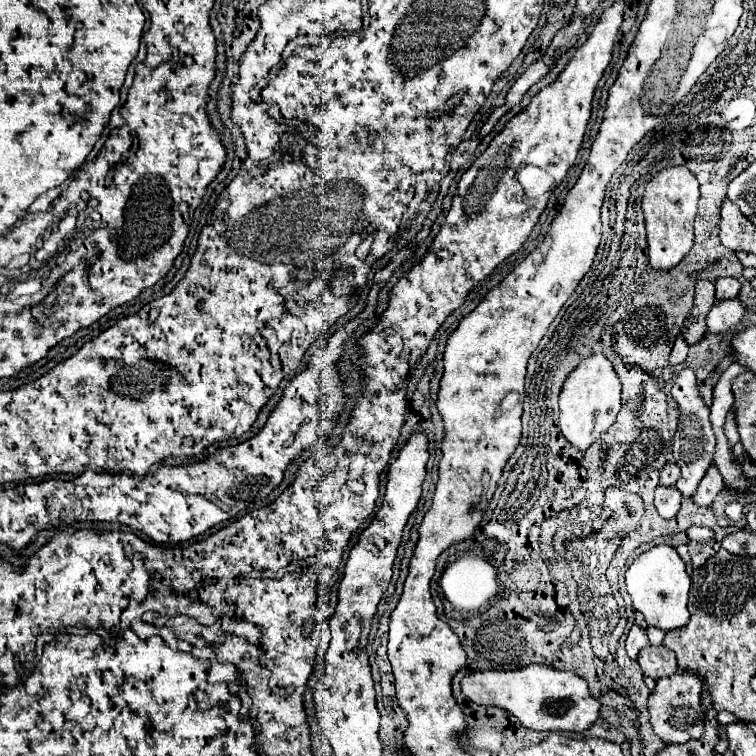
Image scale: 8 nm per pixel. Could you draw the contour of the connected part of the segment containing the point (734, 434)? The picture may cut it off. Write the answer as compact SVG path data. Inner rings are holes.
M730 410L730 412L728 412L728 416L726 416L724 432L726 432L726 436L728 436L728 440L730 440L730 444L732 444L732 446L740 440L740 438L738 438L738 428L736 428L736 422L734 422L734 410Z

